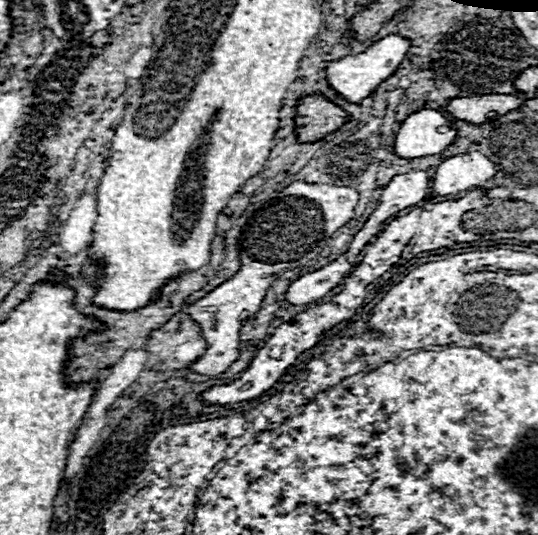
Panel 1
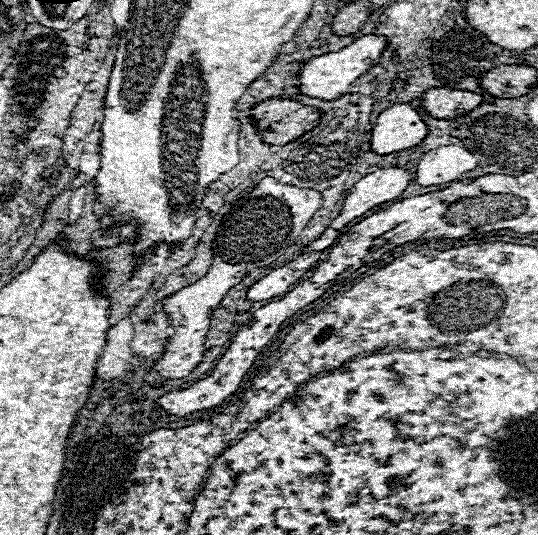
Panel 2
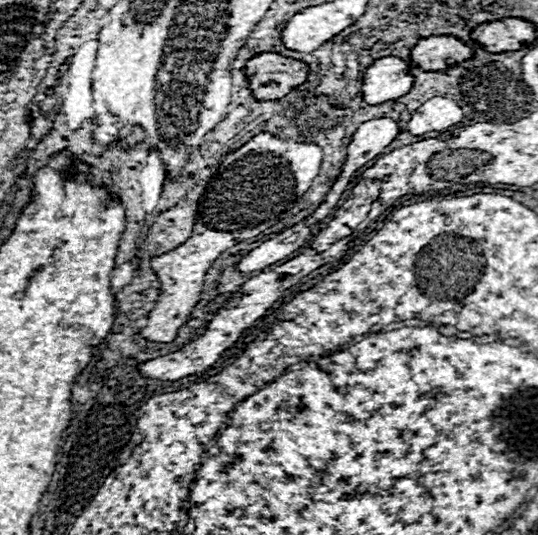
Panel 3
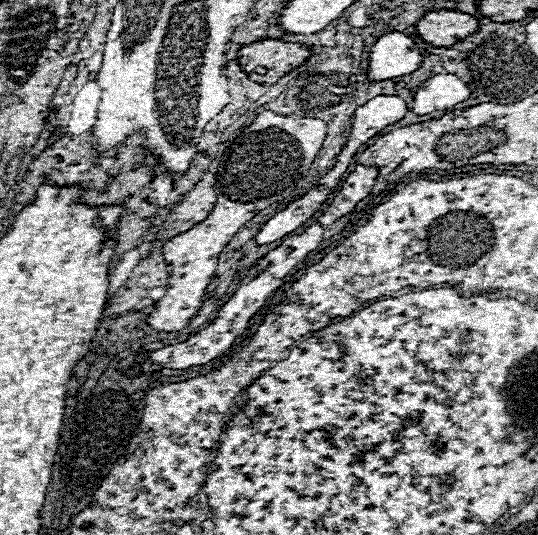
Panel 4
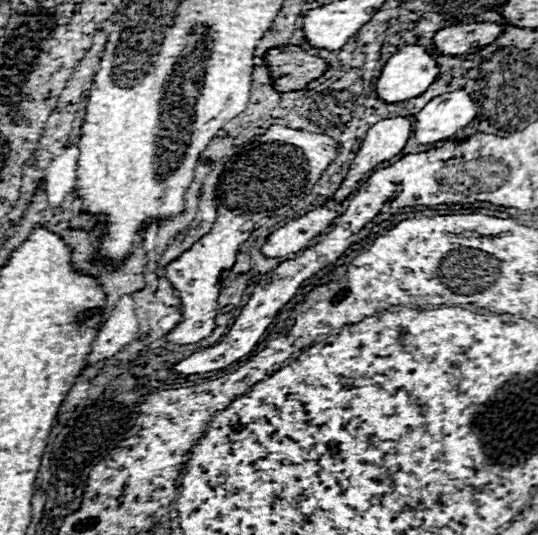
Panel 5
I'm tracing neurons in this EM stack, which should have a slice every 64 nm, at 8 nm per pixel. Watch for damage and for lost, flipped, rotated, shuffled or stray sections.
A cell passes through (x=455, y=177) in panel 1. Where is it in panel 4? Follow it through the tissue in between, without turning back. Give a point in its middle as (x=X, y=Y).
(x=436, y=94)

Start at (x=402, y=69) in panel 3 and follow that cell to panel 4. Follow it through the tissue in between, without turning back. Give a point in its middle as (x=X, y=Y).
(x=394, y=54)

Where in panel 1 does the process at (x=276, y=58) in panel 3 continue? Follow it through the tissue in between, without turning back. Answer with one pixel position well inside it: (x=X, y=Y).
(x=315, y=117)

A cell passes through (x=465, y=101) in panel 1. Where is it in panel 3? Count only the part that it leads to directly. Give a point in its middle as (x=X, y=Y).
(x=436, y=53)

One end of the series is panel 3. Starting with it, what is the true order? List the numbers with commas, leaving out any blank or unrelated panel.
3, 4, 2, 5, 1

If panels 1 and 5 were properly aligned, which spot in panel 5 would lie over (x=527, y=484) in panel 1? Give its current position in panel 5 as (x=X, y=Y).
(x=496, y=435)

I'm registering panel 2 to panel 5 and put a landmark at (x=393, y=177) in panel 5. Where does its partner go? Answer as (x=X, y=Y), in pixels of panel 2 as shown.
(x=393, y=220)

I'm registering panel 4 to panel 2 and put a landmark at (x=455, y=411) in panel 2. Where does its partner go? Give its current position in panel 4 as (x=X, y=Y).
(x=467, y=348)

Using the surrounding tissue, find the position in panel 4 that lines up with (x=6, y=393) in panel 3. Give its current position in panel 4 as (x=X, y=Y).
(x=1, y=380)

